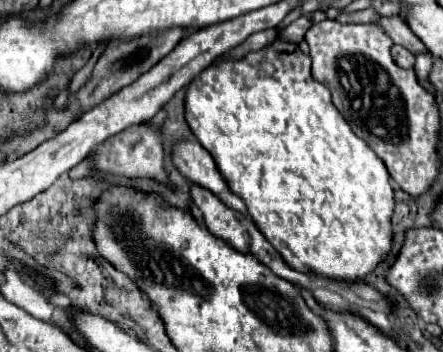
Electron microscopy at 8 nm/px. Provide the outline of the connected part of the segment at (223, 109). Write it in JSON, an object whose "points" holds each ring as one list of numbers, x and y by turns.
{"points":[[275,40,263,50,249,52,241,60,219,60,213,66,205,68,197,80,191,82,185,98,185,118,201,146,213,156,219,172,227,180,229,188,243,198,247,204,247,212,255,226,261,230,261,234,271,242,271,246,281,254,285,264,297,272,303,274,315,274,329,280,347,280,347,282,359,282,375,272,377,264,383,262,383,258,389,254,393,244,393,228,391,228,391,216,395,210,395,190,389,182,389,172,383,164,383,160,367,146,365,140,357,138,345,118,339,114,339,110,331,102,331,94,327,88,313,80,311,76,311,58,305,56,297,44,289,44,283,40]]}

